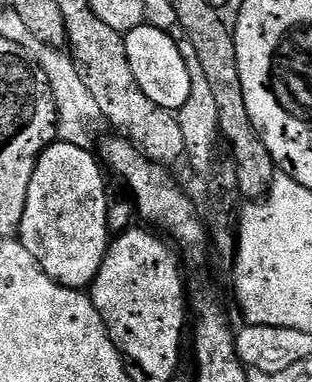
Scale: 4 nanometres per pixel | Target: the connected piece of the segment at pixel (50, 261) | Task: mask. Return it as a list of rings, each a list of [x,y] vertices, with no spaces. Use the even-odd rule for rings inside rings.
[[[58,140],[49,144],[38,155],[38,161],[32,174],[32,182],[28,182],[28,202],[24,206],[24,218],[18,228],[20,242],[32,258],[60,286],[86,290],[93,285],[96,274],[106,257],[106,249],[112,239],[112,233],[106,226],[106,197],[108,187],[102,177],[103,165],[97,155],[93,156],[90,148],[72,146],[68,142]]]

